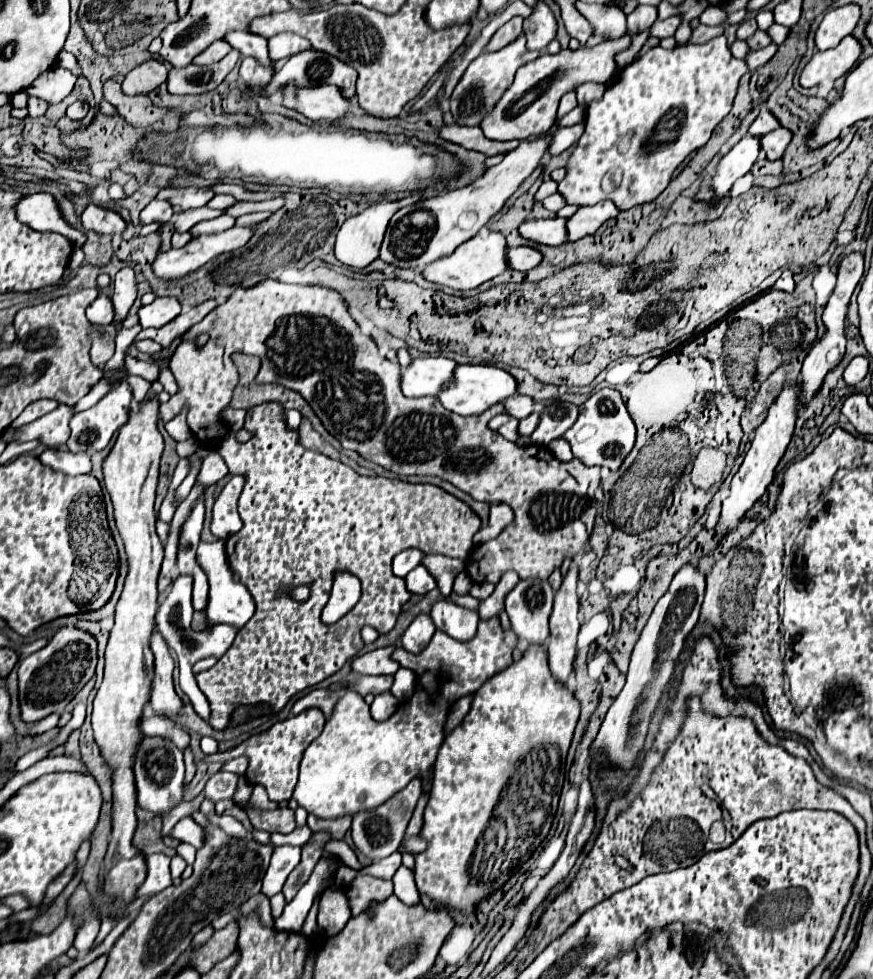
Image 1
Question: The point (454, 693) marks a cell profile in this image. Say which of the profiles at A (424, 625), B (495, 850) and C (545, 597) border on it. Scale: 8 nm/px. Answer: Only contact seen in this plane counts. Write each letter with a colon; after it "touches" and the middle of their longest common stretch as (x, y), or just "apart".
A: touches (421, 650)
B: touches (424, 808)
C: touches (508, 592)

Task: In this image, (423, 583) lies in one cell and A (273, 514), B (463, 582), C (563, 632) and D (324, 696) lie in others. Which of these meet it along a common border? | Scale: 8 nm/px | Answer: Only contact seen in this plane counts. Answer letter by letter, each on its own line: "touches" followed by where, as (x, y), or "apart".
A: touches (406, 587)
B: apart
C: apart
D: apart

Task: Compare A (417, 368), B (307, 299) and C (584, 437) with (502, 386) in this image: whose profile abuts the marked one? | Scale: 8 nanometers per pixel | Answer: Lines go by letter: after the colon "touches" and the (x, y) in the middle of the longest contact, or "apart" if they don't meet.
A: touches (447, 381)
B: touches (461, 414)
C: apart

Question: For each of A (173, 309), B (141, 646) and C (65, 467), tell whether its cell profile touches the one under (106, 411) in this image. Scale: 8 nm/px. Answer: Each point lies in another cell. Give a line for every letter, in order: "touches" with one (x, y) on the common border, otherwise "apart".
A: apart
B: touches (125, 422)
C: touches (79, 452)

